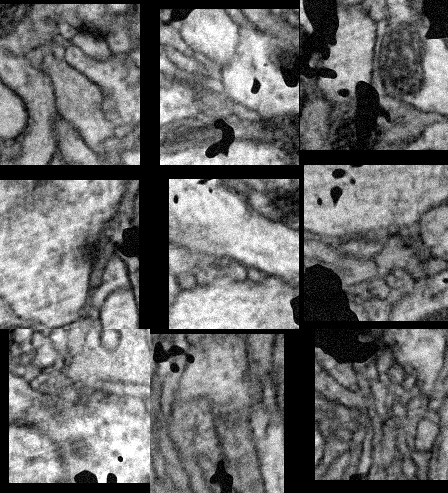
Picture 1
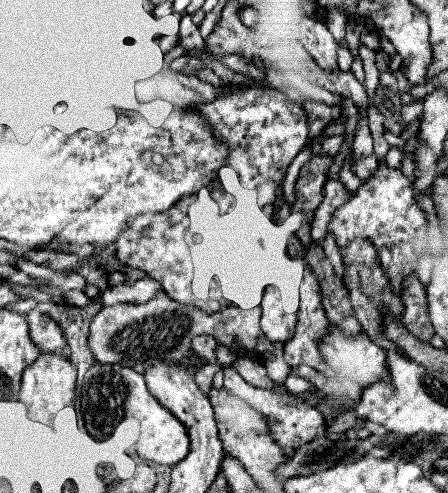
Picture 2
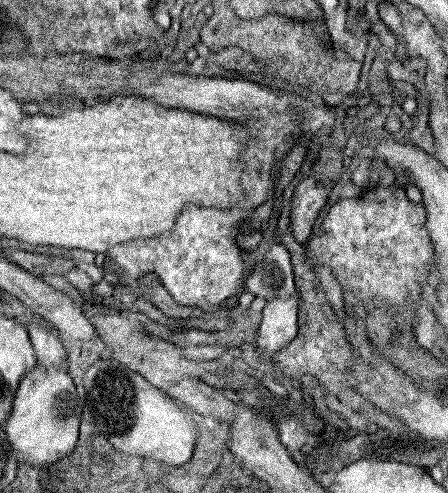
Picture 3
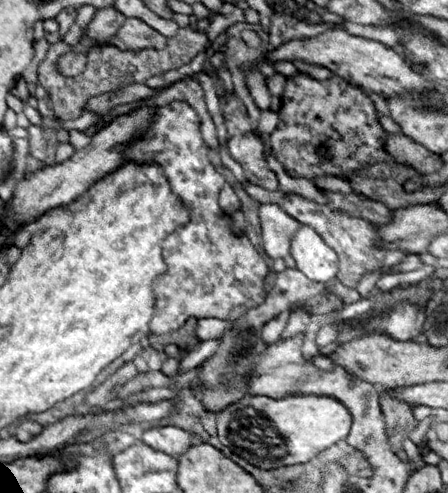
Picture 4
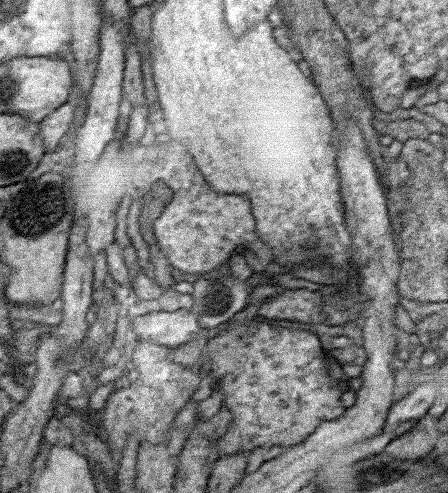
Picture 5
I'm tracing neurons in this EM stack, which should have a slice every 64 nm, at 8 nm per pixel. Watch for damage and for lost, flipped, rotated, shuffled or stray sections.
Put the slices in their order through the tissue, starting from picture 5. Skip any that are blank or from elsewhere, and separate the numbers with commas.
5, 3, 4, 2, 1

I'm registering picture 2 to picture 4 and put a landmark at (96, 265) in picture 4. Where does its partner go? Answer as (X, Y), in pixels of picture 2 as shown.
(122, 167)

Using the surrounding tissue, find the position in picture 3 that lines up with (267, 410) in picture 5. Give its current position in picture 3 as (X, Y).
(391, 272)

